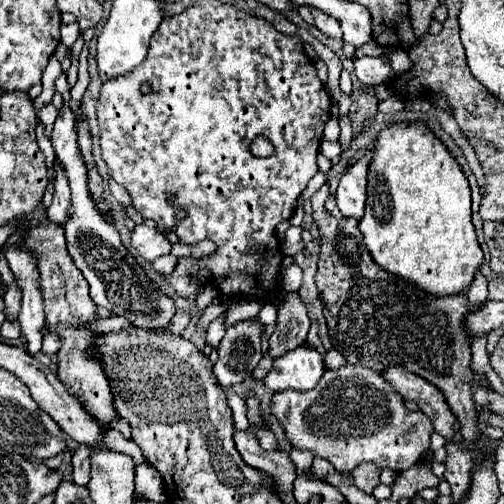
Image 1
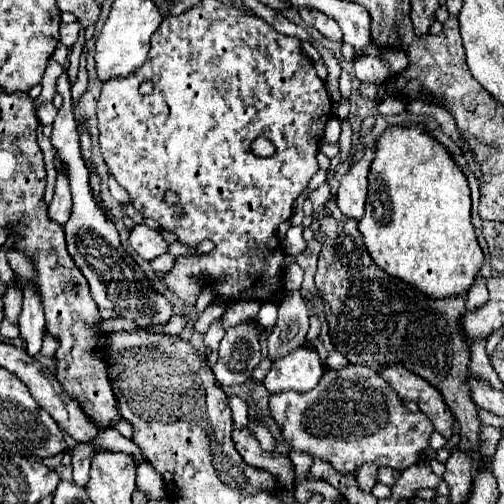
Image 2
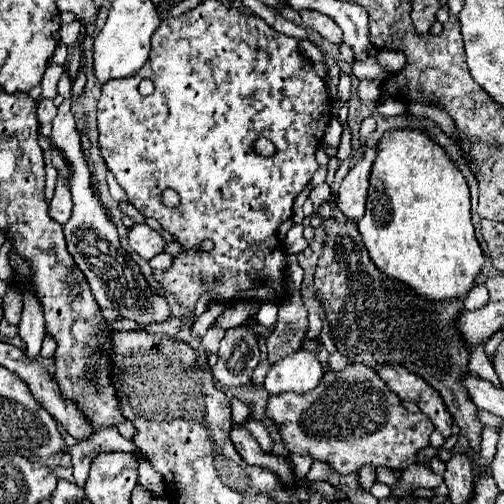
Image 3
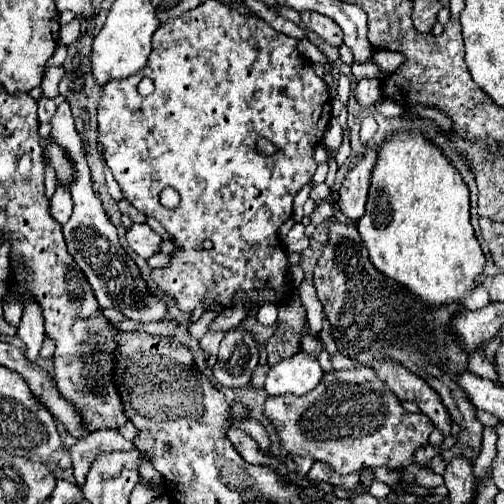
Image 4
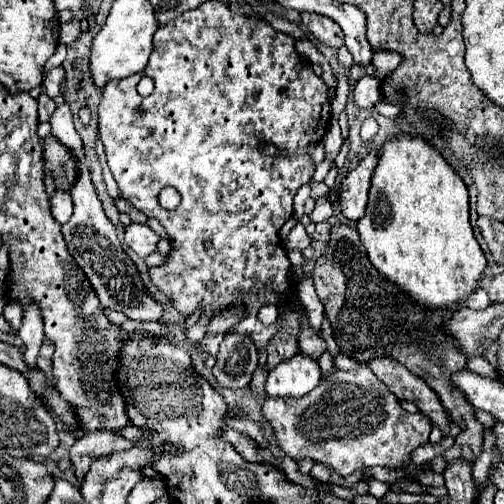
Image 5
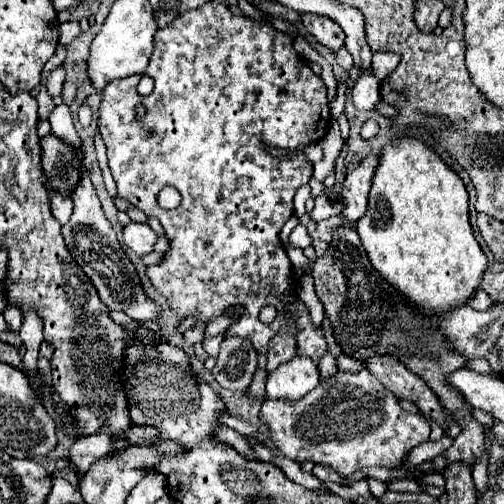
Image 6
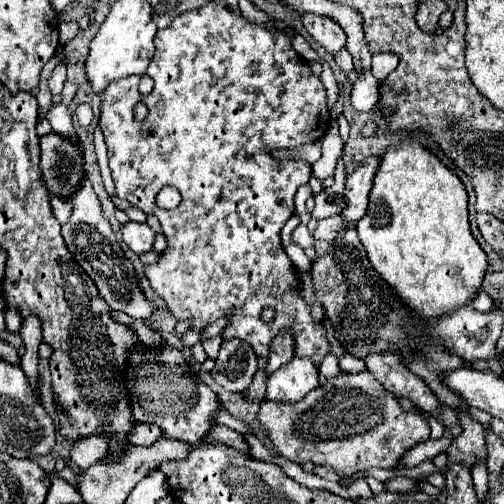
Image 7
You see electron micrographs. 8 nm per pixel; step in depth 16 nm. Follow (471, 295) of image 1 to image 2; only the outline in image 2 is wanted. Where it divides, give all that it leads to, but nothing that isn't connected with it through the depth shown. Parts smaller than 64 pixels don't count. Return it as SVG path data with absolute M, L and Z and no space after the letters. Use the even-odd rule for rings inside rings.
M476 274L474 284L470 286L468 294L466 294L466 304L468 308L480 308L488 302L488 288L486 288L486 278Z

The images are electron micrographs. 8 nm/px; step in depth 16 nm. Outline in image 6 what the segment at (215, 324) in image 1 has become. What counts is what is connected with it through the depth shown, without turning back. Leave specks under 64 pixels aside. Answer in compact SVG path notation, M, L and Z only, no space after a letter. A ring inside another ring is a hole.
M206 336L204 340L202 340L202 348L210 354L210 356L218 356L218 346L220 346L220 342L224 340L224 336Z

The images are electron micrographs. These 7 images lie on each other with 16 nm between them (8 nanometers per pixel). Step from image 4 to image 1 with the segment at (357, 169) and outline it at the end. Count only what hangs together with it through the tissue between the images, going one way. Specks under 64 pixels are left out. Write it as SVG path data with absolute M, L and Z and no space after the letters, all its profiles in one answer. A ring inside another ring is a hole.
M366 152L358 162L354 162L340 178L336 188L336 206L342 216L362 218L364 216L364 202L366 202L366 174L370 164L370 152Z

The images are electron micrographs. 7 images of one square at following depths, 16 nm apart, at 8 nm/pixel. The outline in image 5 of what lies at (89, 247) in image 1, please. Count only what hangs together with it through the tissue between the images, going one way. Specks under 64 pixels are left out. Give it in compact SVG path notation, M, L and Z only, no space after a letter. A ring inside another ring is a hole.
M66 102L56 108L56 112L50 118L50 124L52 124L52 136L60 144L66 144L74 152L72 158L76 160L76 172L80 172L80 176L76 176L76 184L72 184L74 214L62 226L62 234L64 234L64 240L68 244L68 252L72 254L76 264L82 268L82 272L88 276L88 280L90 280L100 304L104 304L104 308L110 308L110 310L118 308L130 320L136 320L136 322L160 320L164 316L164 306L160 302L156 302L146 292L136 264L128 258L128 254L120 246L118 236L116 236L116 228L106 218L104 208L102 208L102 204L100 204L100 200L94 192L94 186L92 186L92 180L90 180L90 170L86 166L86 160L84 160L82 140L80 140L76 128L74 128L72 112L70 112Z

